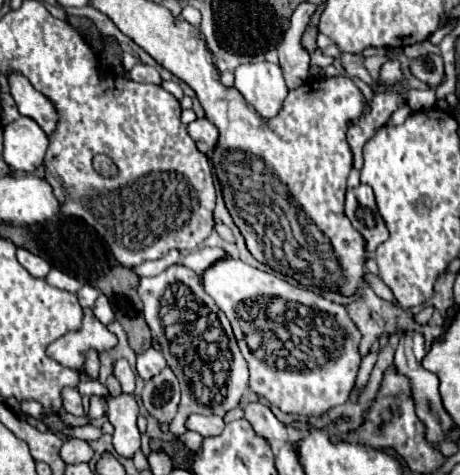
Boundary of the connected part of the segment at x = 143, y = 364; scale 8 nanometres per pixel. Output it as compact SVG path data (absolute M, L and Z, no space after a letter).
M148 348L136 360L136 370L144 380L150 380L156 374L160 374L162 368L166 368L166 360L164 360L162 352L156 350L156 348Z

